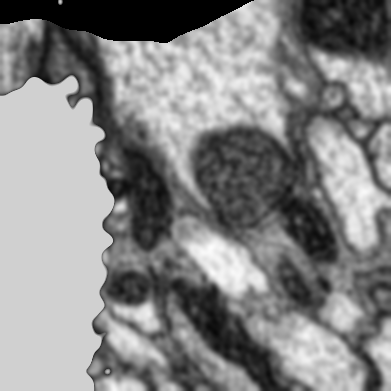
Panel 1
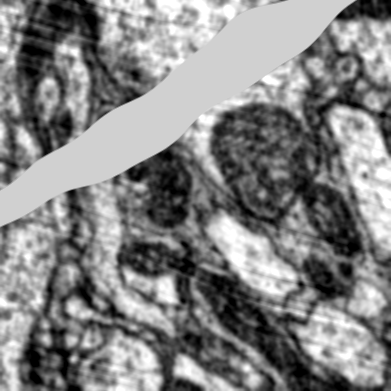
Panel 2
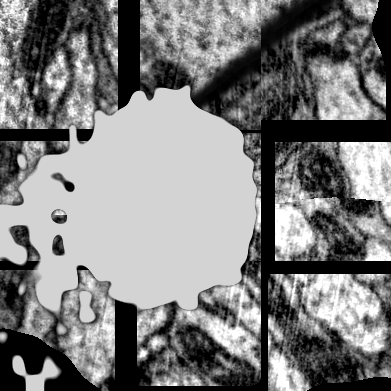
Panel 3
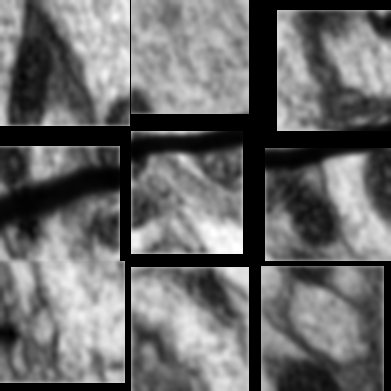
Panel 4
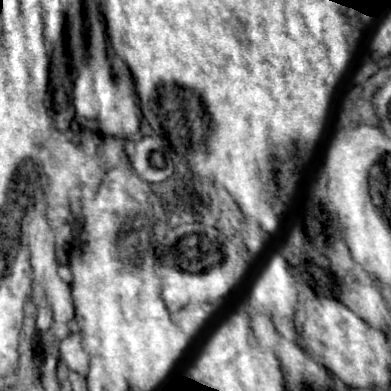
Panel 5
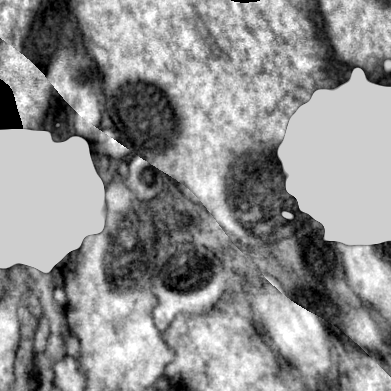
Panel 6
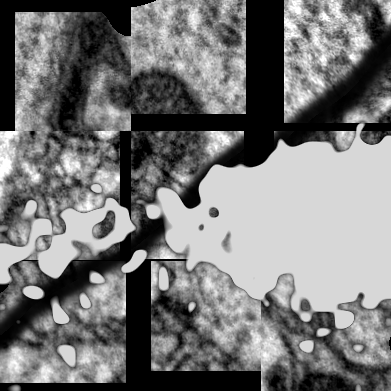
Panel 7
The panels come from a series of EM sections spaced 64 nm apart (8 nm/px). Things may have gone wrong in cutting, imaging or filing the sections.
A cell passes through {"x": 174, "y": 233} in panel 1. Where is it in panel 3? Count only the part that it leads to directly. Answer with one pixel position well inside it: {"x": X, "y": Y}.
{"x": 284, "y": 228}

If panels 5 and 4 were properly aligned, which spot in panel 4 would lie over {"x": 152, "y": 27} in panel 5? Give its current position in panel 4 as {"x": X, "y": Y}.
{"x": 109, "y": 47}

